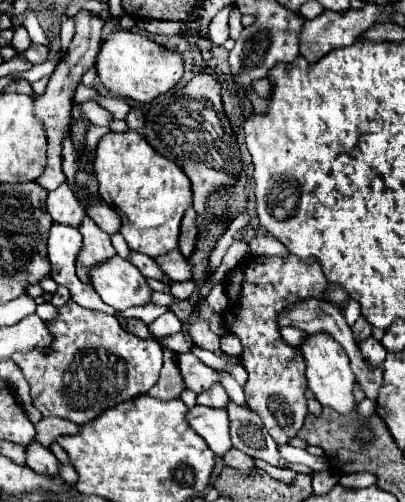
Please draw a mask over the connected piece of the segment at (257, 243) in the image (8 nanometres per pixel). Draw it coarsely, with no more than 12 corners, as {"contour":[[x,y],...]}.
{"contour":[[270,234],[250,240],[252,256],[290,256]]}

